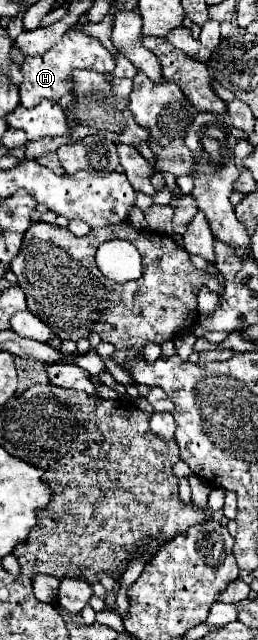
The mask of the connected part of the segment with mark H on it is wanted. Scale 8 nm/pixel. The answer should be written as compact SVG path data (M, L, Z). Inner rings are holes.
M68 30L60 44L48 50L44 56L26 58L22 64L24 82L20 84L20 104L24 108L32 108L40 104L40 100L54 100L58 102L64 94L72 90L72 72L78 68L94 70L94 72L112 72L116 66L116 58L100 44L100 40L82 34L80 30Z

